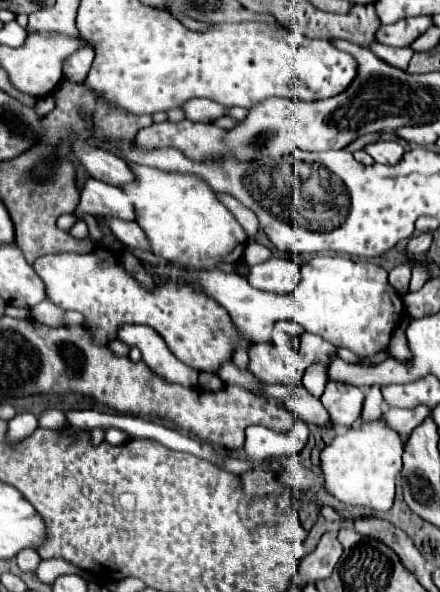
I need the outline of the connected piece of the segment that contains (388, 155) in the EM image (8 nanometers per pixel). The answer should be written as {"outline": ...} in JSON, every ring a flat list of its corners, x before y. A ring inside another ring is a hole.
{"outline":[[377,140,365,146,365,152,379,164,397,164,405,154,405,148,393,140]]}

